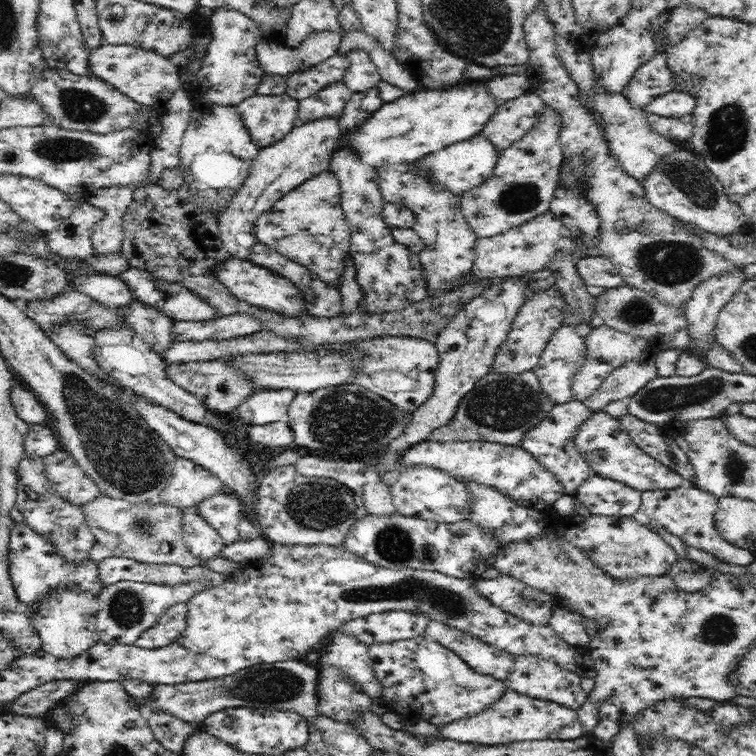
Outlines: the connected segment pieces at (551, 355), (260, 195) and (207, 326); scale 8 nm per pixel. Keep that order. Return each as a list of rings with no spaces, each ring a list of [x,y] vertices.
[[[567,322],[561,328],[558,328],[558,331],[551,337],[548,345],[542,351],[539,364],[532,369],[538,375],[544,391],[548,392],[557,404],[564,404],[573,399],[574,376],[584,368],[586,356],[585,338],[575,330],[572,323]]]
[[[322,118],[298,128],[293,127],[280,142],[259,149],[242,189],[230,200],[226,211],[217,217],[222,243],[232,257],[249,261],[252,248],[257,243],[253,230],[258,216],[270,210],[280,198],[298,189],[303,182],[328,171],[330,154],[334,152],[334,142],[338,140],[336,122],[336,118]]]
[[[246,314],[206,321],[173,321],[170,337],[173,343],[229,342],[247,338],[260,331],[257,320]]]

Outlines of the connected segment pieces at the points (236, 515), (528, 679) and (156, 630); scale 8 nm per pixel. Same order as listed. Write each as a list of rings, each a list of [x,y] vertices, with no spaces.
[[[225,491],[200,502],[198,509],[218,531],[224,545],[238,541],[237,526],[244,514],[238,499],[230,492]]]
[[[515,657],[512,671],[506,675],[504,682],[507,689],[514,691],[514,693],[524,694],[529,698],[556,702],[558,705],[568,706],[572,709],[579,709],[588,699],[588,694],[582,690],[580,676],[540,657]]]
[[[184,603],[172,606],[158,619],[158,622],[146,630],[135,642],[146,648],[161,649],[180,638],[187,627],[188,607]]]

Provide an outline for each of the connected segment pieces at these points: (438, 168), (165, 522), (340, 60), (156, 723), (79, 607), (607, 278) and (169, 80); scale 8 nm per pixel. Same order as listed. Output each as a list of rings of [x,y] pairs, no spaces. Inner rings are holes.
[[[477,135],[468,142],[462,142],[458,146],[450,146],[442,152],[430,154],[422,159],[416,161],[420,167],[430,169],[430,173],[444,183],[449,190],[455,194],[461,195],[470,187],[475,187],[485,182],[493,174],[493,170],[498,164],[501,152],[496,150],[496,147],[484,136]]]
[[[96,495],[82,503],[83,515],[98,543],[114,556],[147,563],[179,564],[190,567],[200,563],[186,548],[179,518],[181,509],[166,504],[138,506],[126,500]]]
[[[336,52],[318,64],[312,65],[308,72],[298,74],[292,72],[288,75],[288,88],[286,92],[297,101],[316,94],[328,86],[343,82],[351,62],[348,54]]]
[[[154,714],[149,717],[149,725],[156,739],[175,754],[183,752],[184,742],[192,732],[199,732],[200,727],[184,724],[178,719],[166,717],[166,715]]]
[[[58,583],[38,598],[24,604],[23,613],[38,635],[41,648],[54,655],[69,657],[92,646],[101,638],[96,629],[100,599],[92,591],[78,583]]]
[[[597,253],[578,259],[577,270],[586,286],[604,286],[609,289],[624,284],[614,265],[598,256]]]
[[[102,43],[98,48],[90,49],[87,69],[95,77],[109,82],[126,96],[150,108],[166,104],[180,88],[175,68],[168,57],[135,46]]]

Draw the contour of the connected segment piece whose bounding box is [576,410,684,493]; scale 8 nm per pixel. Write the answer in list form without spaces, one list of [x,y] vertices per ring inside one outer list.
[[[599,410],[594,412],[590,420],[582,424],[576,436],[578,449],[590,463],[593,474],[626,483],[628,486],[641,491],[648,490],[666,490],[676,488],[684,484],[682,478],[664,466],[661,462],[654,460],[645,450],[638,446],[638,443],[632,439],[630,433],[622,427],[622,420],[612,418]]]

